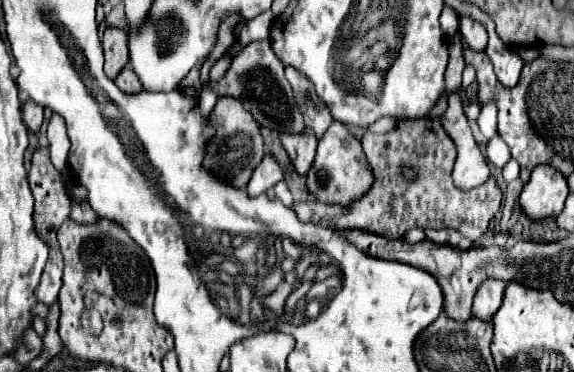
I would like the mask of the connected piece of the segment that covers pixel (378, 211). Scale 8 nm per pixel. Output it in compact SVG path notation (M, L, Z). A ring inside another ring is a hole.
M419 118L419 120L405 120L405 122L401 120L397 132L391 132L391 134L367 132L361 138L361 144L363 144L365 156L367 156L367 160L369 160L369 164L373 168L373 174L375 174L373 188L361 200L355 200L347 208L345 206L335 206L335 204L319 204L319 202L301 204L301 206L293 204L293 210L295 210L299 220L313 222L313 224L319 224L323 228L333 228L333 230L339 230L339 228L371 230L371 232L383 234L387 238L401 238L411 228L435 228L435 230L455 228L463 236L467 236L469 240L475 242L487 232L489 222L495 218L495 214L501 208L503 192L501 192L501 188L499 188L499 184L497 184L497 180L493 176L489 176L489 182L485 182L483 186L467 190L467 192L453 186L451 170L453 170L457 152L455 152L453 140L443 130L439 118L433 118L433 120ZM403 168L413 168L415 170L415 180L411 180L411 182L403 180Z

